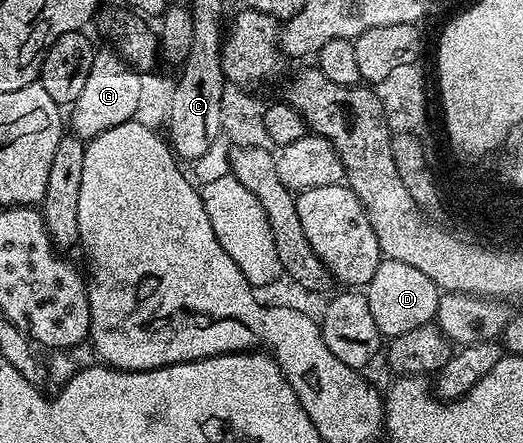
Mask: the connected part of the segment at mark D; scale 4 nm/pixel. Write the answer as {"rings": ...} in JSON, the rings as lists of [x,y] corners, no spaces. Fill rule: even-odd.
{"rings":[[[380,260],[377,272],[365,287],[369,311],[377,323],[380,334],[390,339],[413,331],[413,327],[432,324],[436,320],[441,290],[435,286],[433,279],[409,263]]]}

